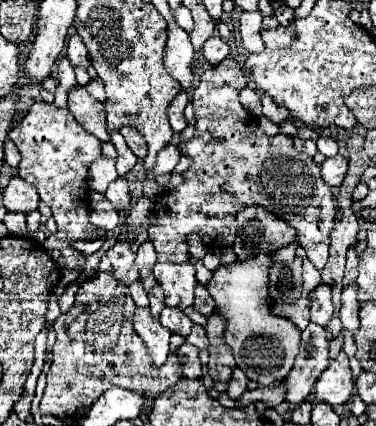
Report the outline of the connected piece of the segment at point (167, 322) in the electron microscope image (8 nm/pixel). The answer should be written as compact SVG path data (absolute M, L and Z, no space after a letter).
M164 308L160 312L160 322L162 322L164 328L168 328L170 332L180 334L184 338L190 334L190 330L194 326L192 320L182 310L178 310L178 308Z

